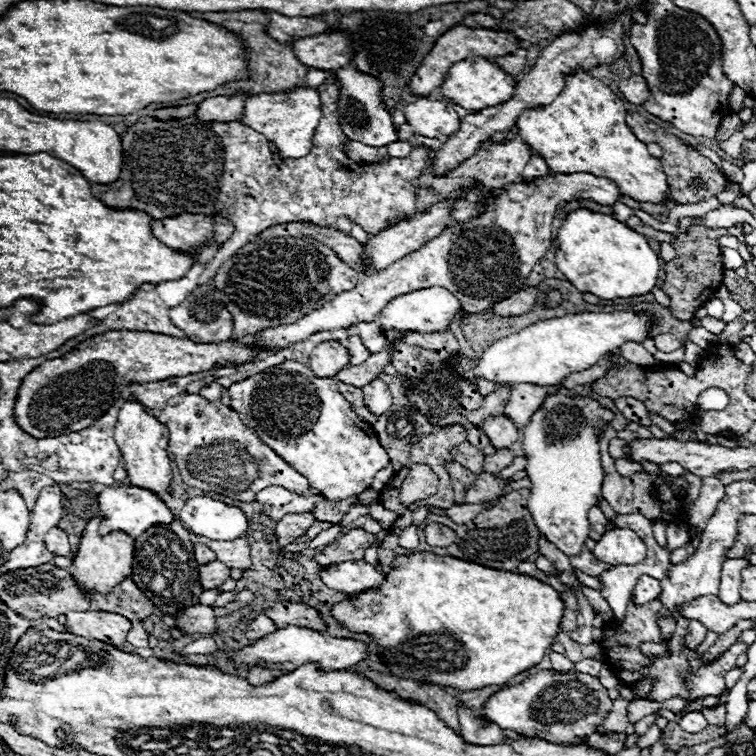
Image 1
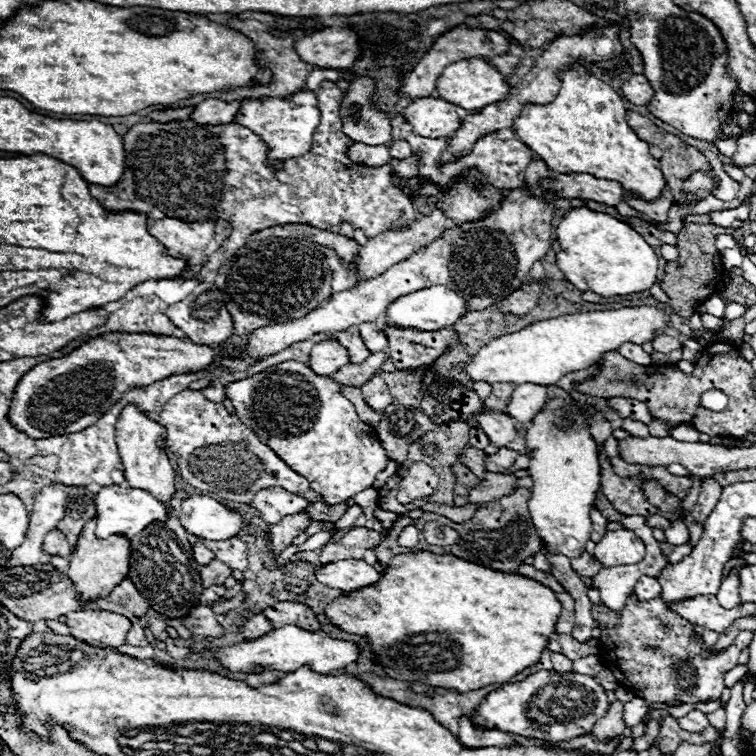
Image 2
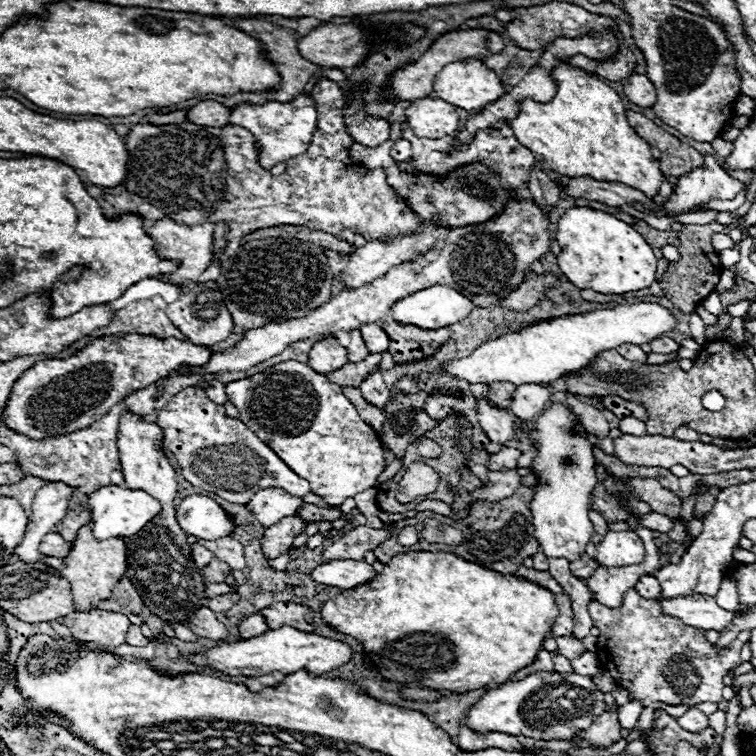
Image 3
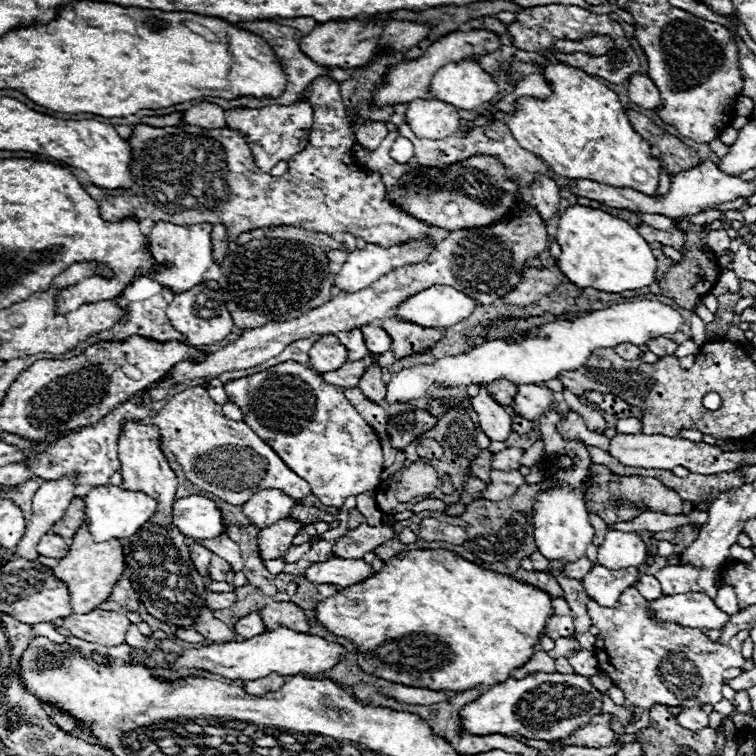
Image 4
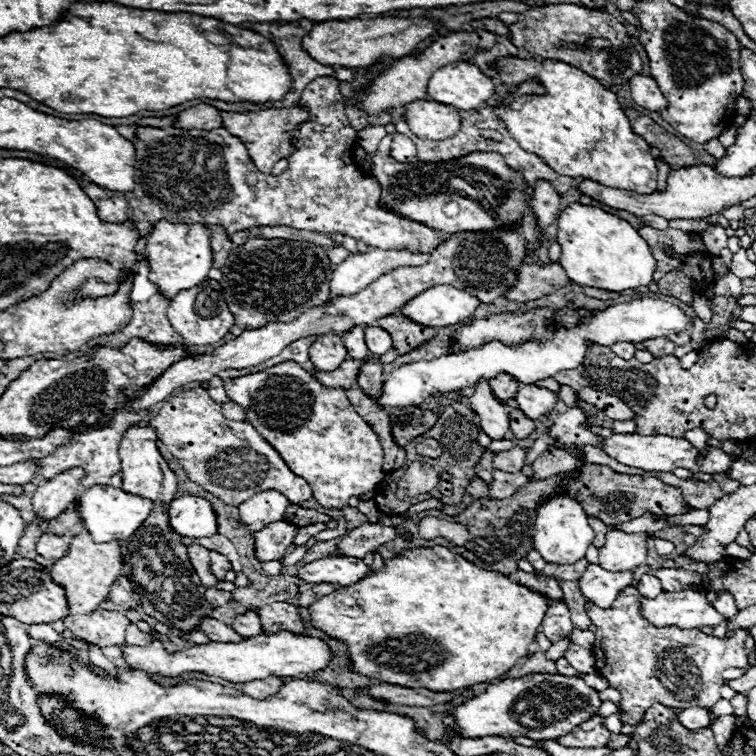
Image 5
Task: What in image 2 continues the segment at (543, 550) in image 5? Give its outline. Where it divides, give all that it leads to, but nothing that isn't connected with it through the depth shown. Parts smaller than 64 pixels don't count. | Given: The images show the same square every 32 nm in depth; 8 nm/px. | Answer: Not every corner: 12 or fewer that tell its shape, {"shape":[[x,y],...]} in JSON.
{"shape":[[548,400],[526,428],[530,514],[548,552],[578,558],[592,532],[598,446]]}

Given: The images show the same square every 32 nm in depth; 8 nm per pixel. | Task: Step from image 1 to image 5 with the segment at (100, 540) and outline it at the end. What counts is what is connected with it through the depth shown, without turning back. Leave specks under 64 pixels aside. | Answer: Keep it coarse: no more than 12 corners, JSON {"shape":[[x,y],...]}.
{"shape":[[88,532],[50,566],[68,614],[90,614],[120,576],[118,542]]}

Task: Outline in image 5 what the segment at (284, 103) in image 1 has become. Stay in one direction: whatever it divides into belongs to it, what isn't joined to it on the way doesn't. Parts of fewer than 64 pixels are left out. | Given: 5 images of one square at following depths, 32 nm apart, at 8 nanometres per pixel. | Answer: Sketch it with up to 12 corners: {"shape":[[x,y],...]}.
{"shape":[[302,106],[222,112],[254,166],[270,174],[292,154],[288,136],[308,120]]}

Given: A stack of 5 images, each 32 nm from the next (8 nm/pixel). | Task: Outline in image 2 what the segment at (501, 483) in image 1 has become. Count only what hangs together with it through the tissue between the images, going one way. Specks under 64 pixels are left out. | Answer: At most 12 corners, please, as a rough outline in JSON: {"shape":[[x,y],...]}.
{"shape":[[488,472],[468,502],[494,502],[516,490],[514,474]]}

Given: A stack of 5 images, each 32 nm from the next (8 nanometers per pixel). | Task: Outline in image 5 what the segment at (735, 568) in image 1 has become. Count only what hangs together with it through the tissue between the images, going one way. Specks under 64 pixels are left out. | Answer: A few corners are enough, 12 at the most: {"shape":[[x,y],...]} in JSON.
{"shape":[[726,592],[714,600],[714,608],[732,618],[738,614],[734,598]]}

